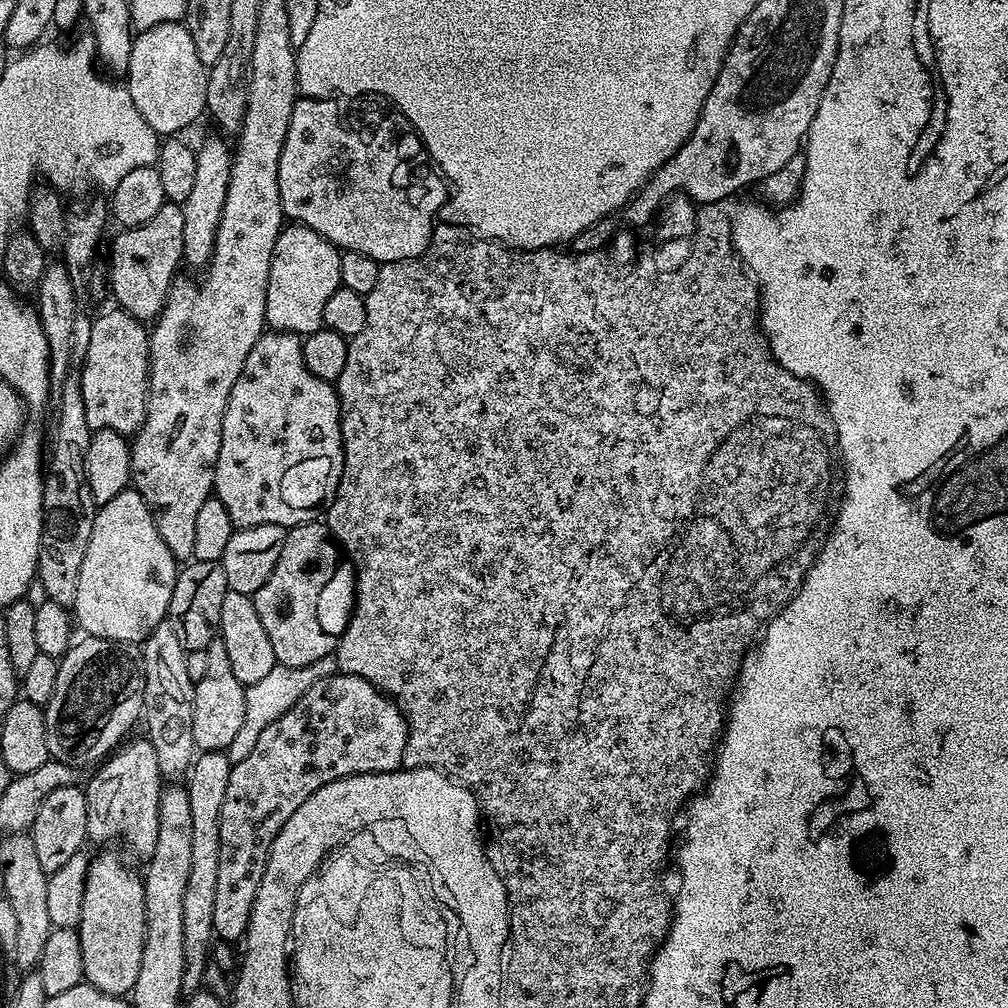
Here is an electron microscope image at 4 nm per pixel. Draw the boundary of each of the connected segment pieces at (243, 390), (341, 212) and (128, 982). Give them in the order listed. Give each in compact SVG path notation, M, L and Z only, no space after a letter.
M265 331L264 335L258 338L258 342L254 342L254 350L250 350L246 358L246 366L242 366L242 374L238 374L238 382L234 382L234 390L230 390L230 398L226 402L226 414L222 418L222 446L218 450L216 463L215 499L220 500L222 506L226 506L226 514L230 514L233 529L263 524L277 524L286 529L295 528L298 524L310 524L321 519L322 513L336 497L343 469L344 447L340 429L340 399L336 396L335 387L327 380L314 378L314 374L306 370L302 358L302 340L296 333Z
M336 98L297 99L294 114L290 114L290 126L286 130L286 142L282 146L282 158L278 162L278 194L282 202L282 210L289 221L304 224L310 230L322 234L322 238L326 238L343 251L366 254L370 258L379 260L381 264L409 260L415 256L421 256L427 250L433 227L440 215L440 207L448 199L450 192L446 187L443 175L430 163L430 157L424 147L423 140L420 139L420 135L417 134L412 123L404 117L403 112L384 102L367 104L364 100L367 99L352 98L344 103Z
M100 850L97 856L91 857L88 865L88 873L86 874L86 894L82 894L82 918L80 919L79 934L82 942L82 970L84 971L83 983L94 986L98 990L102 990L102 994L110 994L111 996L127 997L132 991L134 982L138 982L138 969L142 966L142 946L146 942L146 898L144 897L144 881L141 873L135 872L122 857L116 852L108 852L112 850Z

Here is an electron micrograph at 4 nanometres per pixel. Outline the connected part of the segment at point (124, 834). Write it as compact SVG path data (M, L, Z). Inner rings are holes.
M146 738L131 740L117 748L95 769L96 777L89 782L88 788L83 789L86 830L88 840L100 844L96 846L108 846L111 840L121 840L132 847L140 862L144 862L154 854L154 845L158 843L158 802L162 777L158 770L158 754L154 754L152 743Z

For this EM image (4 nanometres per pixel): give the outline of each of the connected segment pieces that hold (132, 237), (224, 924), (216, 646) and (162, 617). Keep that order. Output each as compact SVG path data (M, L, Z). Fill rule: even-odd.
M165 202L150 218L150 222L142 222L142 226L134 226L117 231L117 236L112 240L112 257L108 260L108 280L112 283L112 296L115 303L124 311L129 312L135 320L141 322L155 321L172 288L172 281L177 279L176 267L181 267L184 258L182 246L182 207L179 203Z
M343 674L314 682L314 686L310 686L310 690L306 690L282 718L270 722L270 726L262 730L250 755L232 765L226 798L222 798L218 887L214 890L214 930L219 939L243 941L250 922L250 910L254 910L258 898L258 886L262 886L262 874L266 874L268 851L278 830L286 826L286 818L290 818L314 790L322 790L322 786L330 782L358 774L397 771L404 763L407 741L408 722L400 705L366 682L366 678Z
M218 638L208 645L204 652L206 658L206 674L194 685L194 742L200 752L223 752L234 742L242 718L246 715L246 687L238 678L234 678L234 669L230 667L230 657L226 654L226 646Z
M129 486L125 488L122 494L110 498L110 502L99 505L94 518L94 526L90 530L90 542L86 546L86 558L82 558L81 574L78 579L78 592L76 603L74 605L74 620L77 625L80 624L85 628L89 637L97 640L114 640L118 644L126 644L129 646L139 645L148 639L151 632L158 627L159 624L165 623L168 615L168 607L170 606L170 594L176 585L176 574L178 571L178 562L170 554L170 550L166 550L166 542L162 542L162 534L158 534L158 526L152 517L152 511L146 506L146 502L142 498L142 494L137 492L135 487Z

